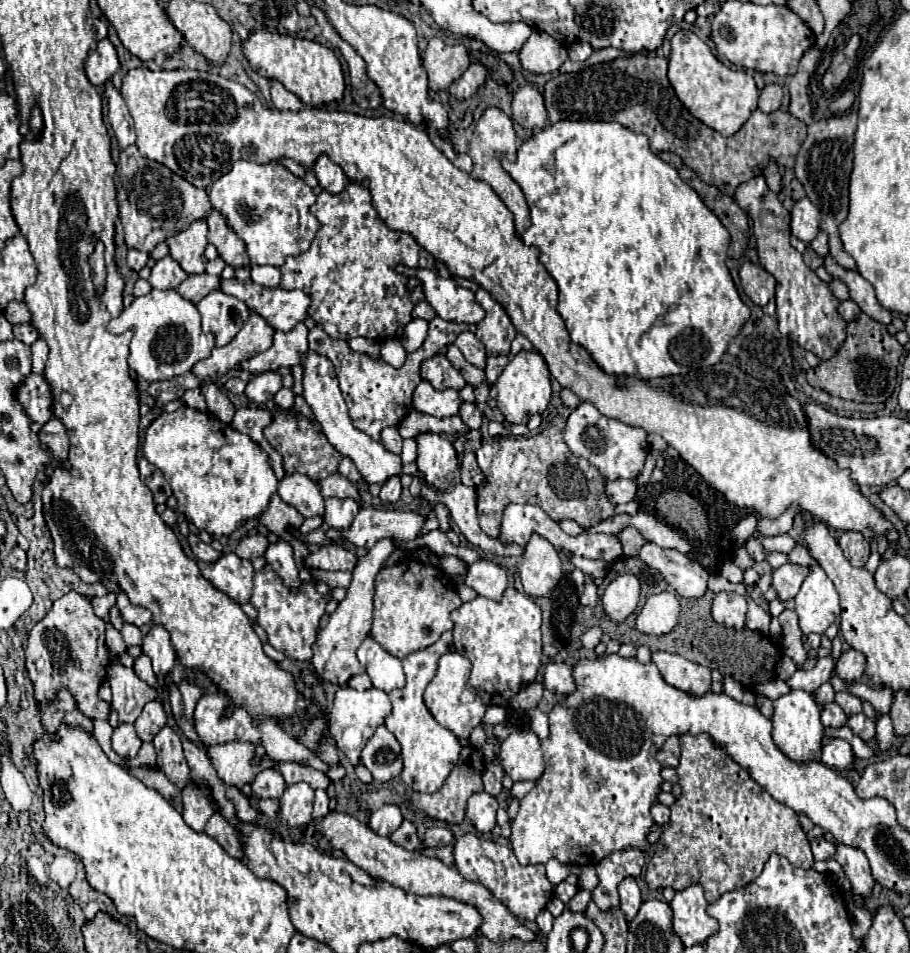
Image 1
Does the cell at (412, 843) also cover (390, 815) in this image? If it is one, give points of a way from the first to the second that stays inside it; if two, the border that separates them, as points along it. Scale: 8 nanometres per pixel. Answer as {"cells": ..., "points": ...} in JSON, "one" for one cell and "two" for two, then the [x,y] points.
{"cells":"two","points":[[390,837],[390,834],[392,834],[394,830],[397,830],[400,827],[400,824],[402,824],[403,820]]}

